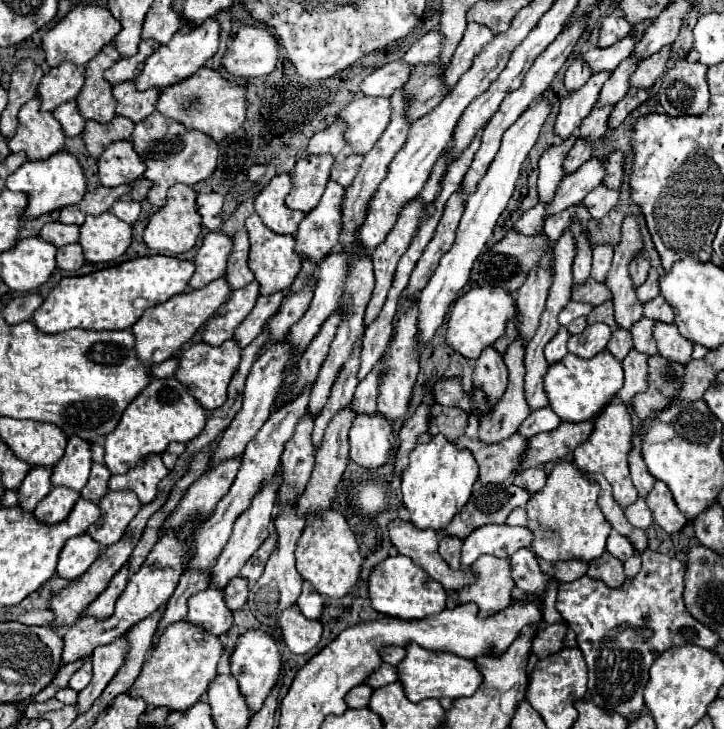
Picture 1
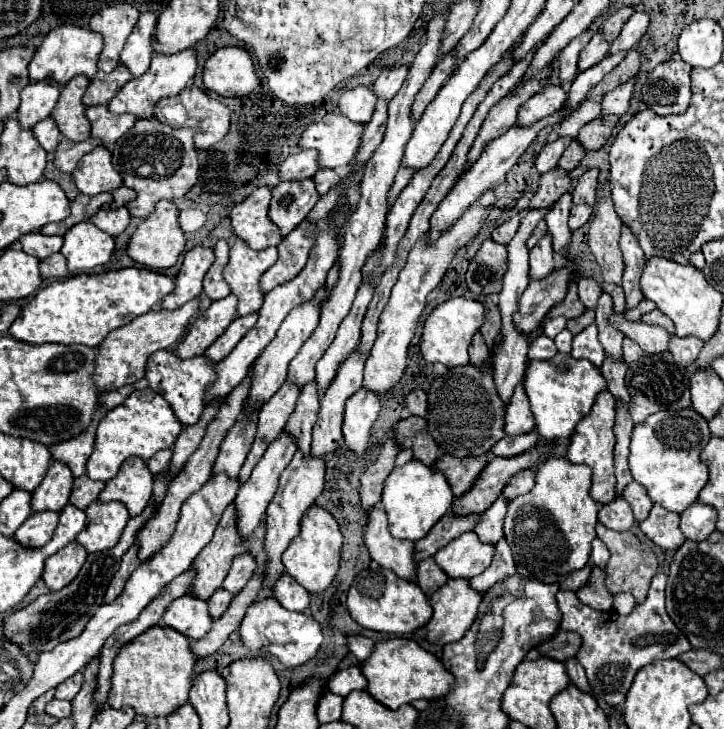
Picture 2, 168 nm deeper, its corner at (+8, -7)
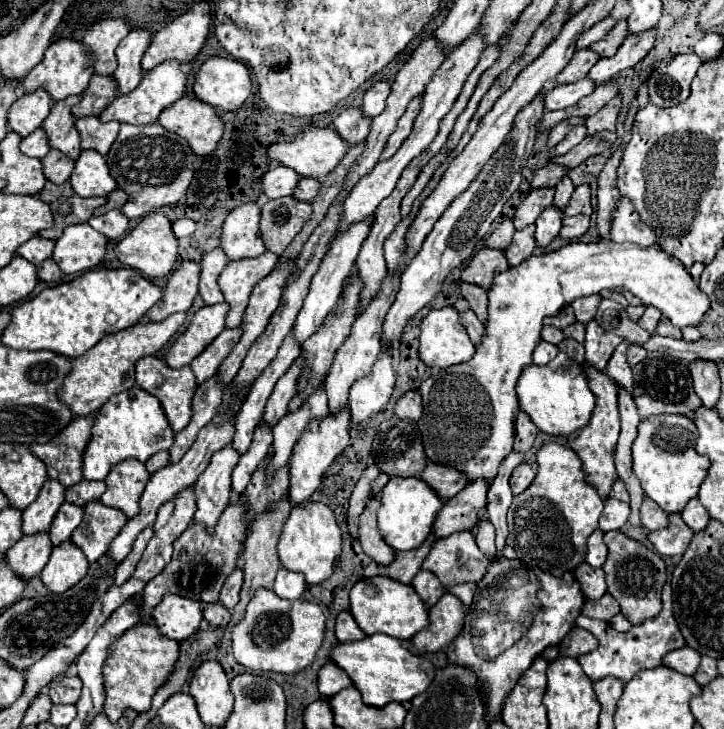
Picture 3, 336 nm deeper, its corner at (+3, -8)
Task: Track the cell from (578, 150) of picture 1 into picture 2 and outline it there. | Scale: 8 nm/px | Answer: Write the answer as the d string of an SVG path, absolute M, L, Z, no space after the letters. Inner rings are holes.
M550 170L546 174L542 174L540 178L540 186L534 194L534 198L530 200L528 210L536 210L536 208L548 208L552 202L556 202L560 198L560 194L564 190L572 190L572 180L568 178L568 172L564 170Z

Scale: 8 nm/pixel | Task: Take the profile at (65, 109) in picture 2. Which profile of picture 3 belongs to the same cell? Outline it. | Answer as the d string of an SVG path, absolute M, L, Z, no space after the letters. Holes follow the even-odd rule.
M71 95L67 99L61 99L53 105L49 117L43 123L43 129L49 135L49 145L53 149L63 151L71 159L77 159L81 153L79 143L79 131L75 131L75 117L71 113L73 105L77 105L81 95Z

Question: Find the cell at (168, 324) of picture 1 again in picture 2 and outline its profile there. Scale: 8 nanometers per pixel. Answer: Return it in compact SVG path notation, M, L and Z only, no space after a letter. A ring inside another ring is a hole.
M194 298L176 310L150 310L150 312L134 318L128 326L122 326L122 328L110 332L96 348L96 360L94 360L96 388L100 392L110 392L110 390L118 390L126 384L134 384L140 378L144 378L146 358L150 354L154 354L156 350L166 350L172 344L176 344L182 338L182 334L186 332L190 320L196 316L198 306L200 306L200 302L198 302L198 298Z

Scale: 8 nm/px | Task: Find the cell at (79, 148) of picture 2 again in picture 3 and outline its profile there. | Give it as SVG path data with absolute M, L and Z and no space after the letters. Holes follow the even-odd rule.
M51 149L47 153L47 157L41 159L41 163L43 163L45 177L57 185L65 183L71 177L71 171L75 167L73 159L67 159L67 155L63 155L61 151L55 151L55 149Z

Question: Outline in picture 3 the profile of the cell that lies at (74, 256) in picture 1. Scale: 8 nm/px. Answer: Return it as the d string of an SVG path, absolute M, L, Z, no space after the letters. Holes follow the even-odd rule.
M47 259L41 263L41 269L39 269L39 279L45 281L45 283L55 283L61 279L61 269L59 265L53 261L53 259Z

